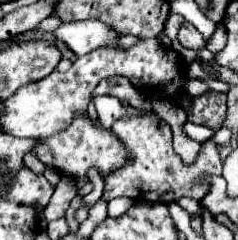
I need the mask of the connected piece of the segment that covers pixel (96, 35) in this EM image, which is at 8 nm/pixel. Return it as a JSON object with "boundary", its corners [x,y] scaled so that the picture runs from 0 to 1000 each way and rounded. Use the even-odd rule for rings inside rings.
{"boundary":[[[416,83],[273,92],[231,125],[231,150],[265,167],[324,233],[357,233],[433,192],[492,192],[500,142]]]}

